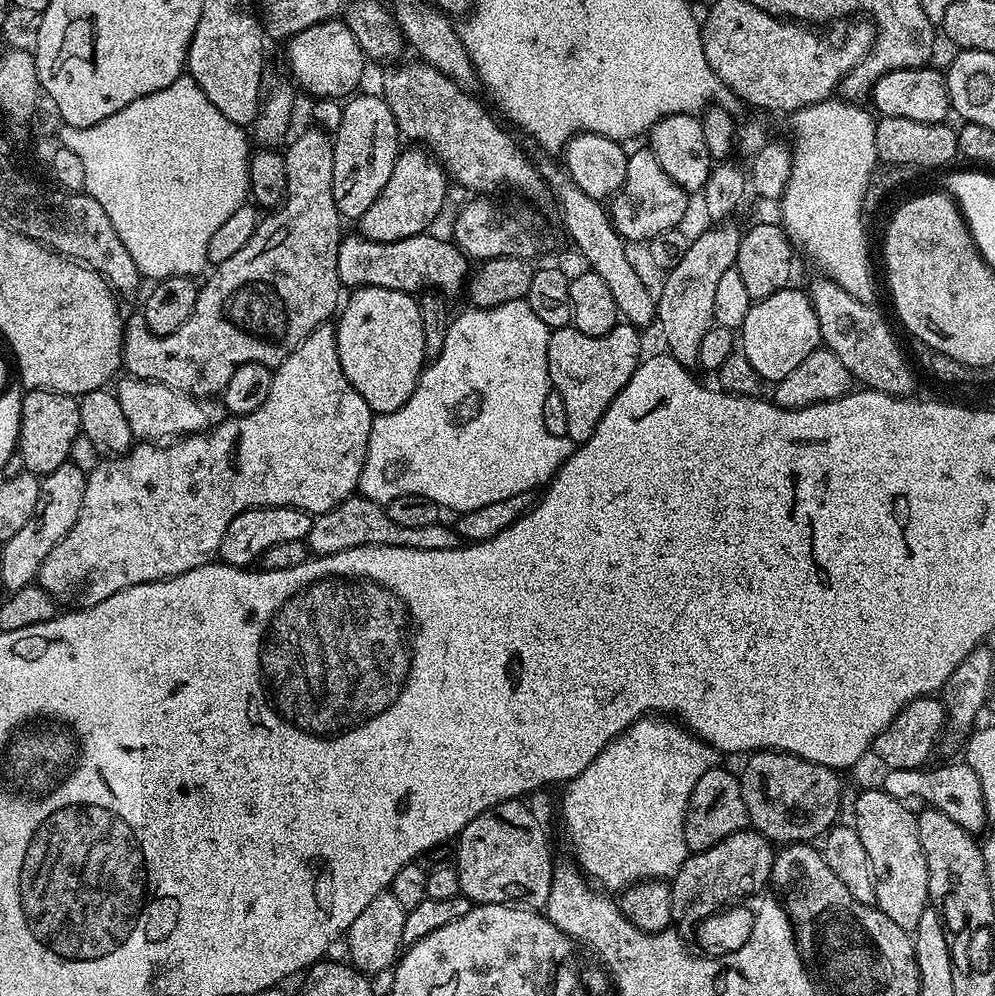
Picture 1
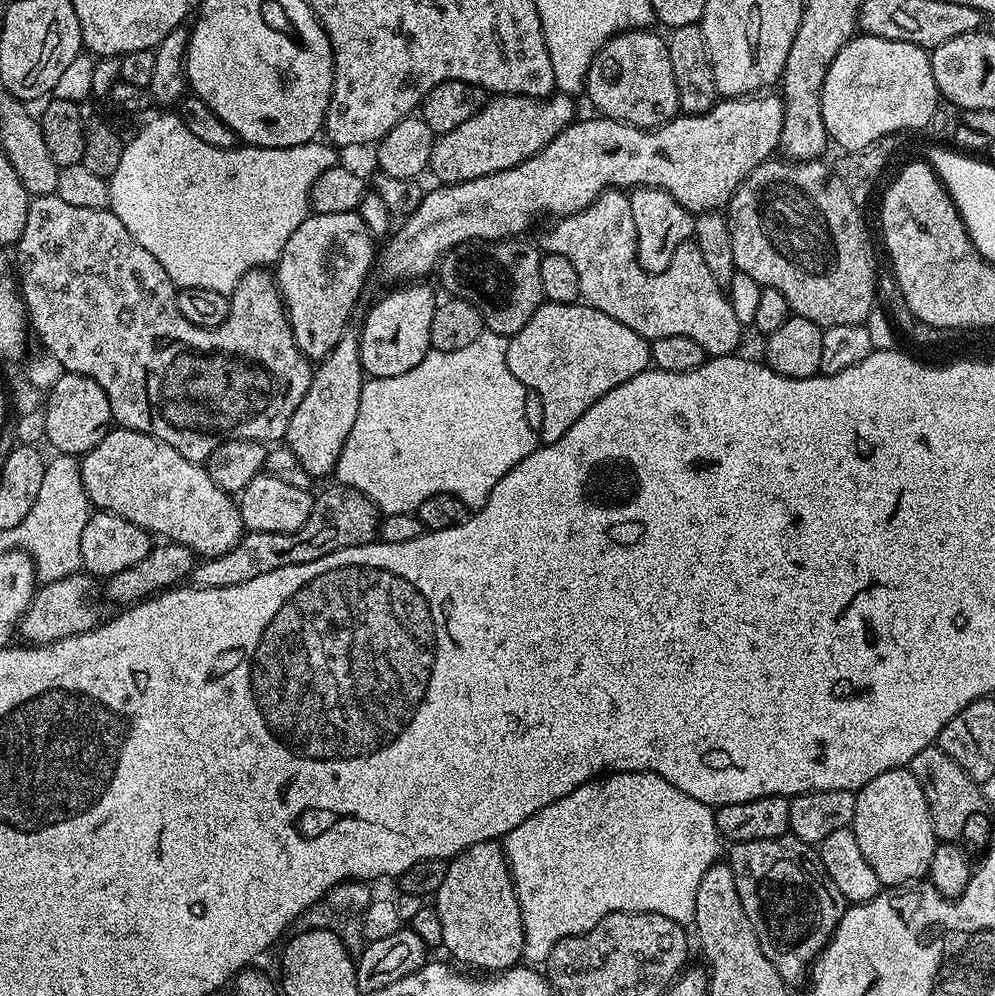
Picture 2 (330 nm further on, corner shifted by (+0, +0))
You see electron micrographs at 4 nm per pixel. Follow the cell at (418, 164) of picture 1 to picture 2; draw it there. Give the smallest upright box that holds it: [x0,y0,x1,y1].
[430,94,577,185]

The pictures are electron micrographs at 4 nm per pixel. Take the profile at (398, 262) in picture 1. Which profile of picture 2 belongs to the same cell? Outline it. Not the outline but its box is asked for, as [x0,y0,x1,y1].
[274,211,378,361]

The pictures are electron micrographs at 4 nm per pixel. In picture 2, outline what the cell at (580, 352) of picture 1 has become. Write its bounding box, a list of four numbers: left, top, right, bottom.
[506,302,652,444]

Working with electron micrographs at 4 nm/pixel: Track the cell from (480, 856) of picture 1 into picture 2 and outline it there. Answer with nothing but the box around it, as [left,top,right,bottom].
[434,841,524,974]

